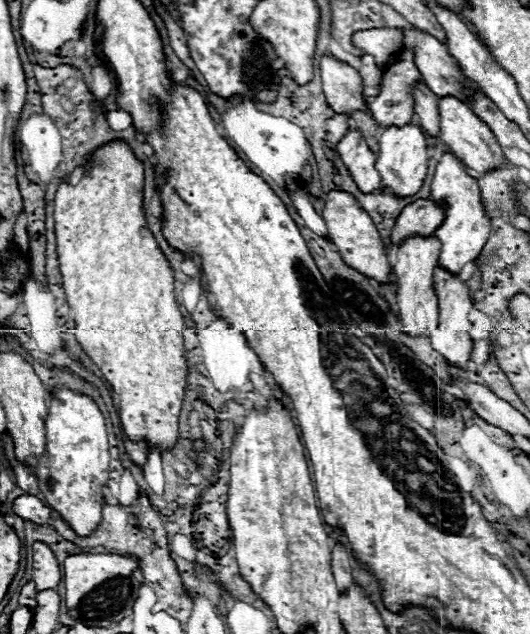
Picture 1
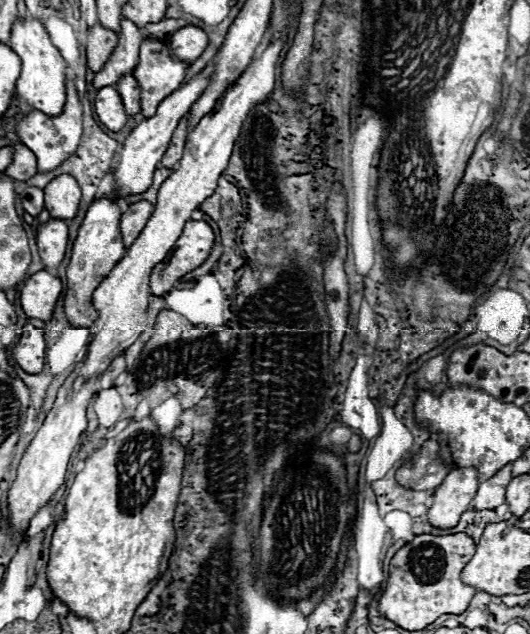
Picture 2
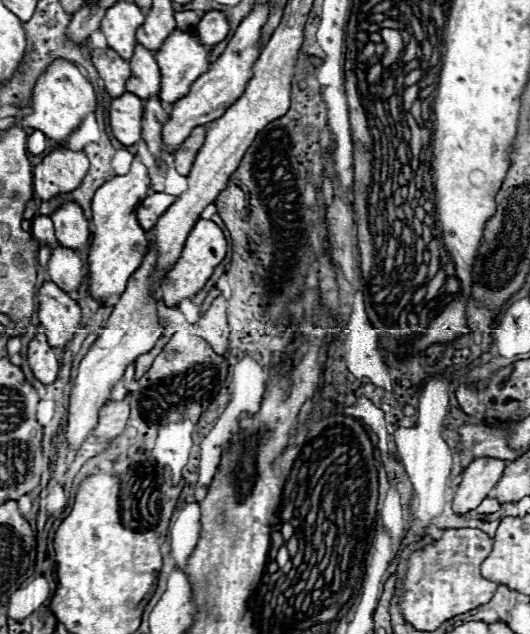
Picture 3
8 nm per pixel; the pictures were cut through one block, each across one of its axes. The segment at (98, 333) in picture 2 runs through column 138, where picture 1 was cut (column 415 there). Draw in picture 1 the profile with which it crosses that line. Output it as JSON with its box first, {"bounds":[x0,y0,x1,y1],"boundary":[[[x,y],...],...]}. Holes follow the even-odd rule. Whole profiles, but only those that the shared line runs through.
{"bounds":[387,236,440,337],"boundary":[[[410,236],[387,250],[388,261],[398,278],[398,320],[401,331],[412,337],[429,335],[438,328],[438,298],[434,290],[434,268],[440,256],[436,236]]]}

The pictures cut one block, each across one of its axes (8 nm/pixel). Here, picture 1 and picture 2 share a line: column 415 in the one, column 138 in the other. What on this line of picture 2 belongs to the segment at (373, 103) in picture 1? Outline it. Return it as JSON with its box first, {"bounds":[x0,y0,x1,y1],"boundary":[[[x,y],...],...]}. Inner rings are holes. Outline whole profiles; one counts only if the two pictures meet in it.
{"bounds":[134,40,184,116],"boundary":[[[144,40],[140,46],[140,60],[134,68],[134,78],[140,86],[140,116],[154,116],[158,104],[178,90],[184,74],[184,62],[174,62],[170,56],[170,42]]]}

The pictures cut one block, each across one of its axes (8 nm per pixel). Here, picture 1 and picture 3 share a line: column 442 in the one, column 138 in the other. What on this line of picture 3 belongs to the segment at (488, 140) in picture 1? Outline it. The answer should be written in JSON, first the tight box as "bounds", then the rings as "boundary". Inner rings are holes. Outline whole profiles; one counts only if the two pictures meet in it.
{"bounds":[110,92,144,146],"boundary":[[[132,92],[122,94],[110,104],[112,132],[124,146],[132,146],[142,140],[142,104],[144,102]]]}

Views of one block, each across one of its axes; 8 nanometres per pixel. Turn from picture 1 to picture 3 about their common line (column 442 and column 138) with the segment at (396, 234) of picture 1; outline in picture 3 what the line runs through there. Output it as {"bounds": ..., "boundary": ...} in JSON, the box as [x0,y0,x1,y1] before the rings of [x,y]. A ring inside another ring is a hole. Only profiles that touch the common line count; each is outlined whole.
{"bounds":[138,192,176,232],"boundary":[[[156,192],[152,196],[148,196],[140,208],[138,208],[138,222],[140,226],[148,232],[150,228],[154,228],[154,224],[158,222],[158,218],[162,216],[162,212],[166,212],[166,208],[170,208],[170,204],[174,204],[176,196],[172,194],[164,194],[164,192]]]}

